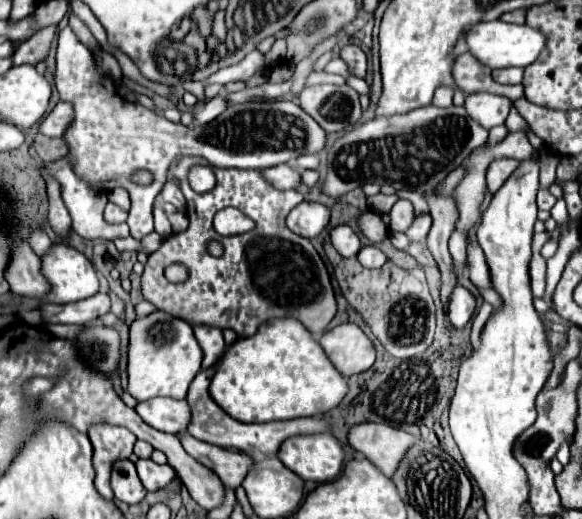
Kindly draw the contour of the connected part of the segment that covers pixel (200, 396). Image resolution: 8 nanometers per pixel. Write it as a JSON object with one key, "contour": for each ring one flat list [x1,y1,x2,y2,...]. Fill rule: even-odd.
{"contour":[[216,364,207,370,201,370,195,380,189,386,189,394,187,394,187,402,191,406,191,424,187,428,187,432,203,442,213,442,215,446,221,448,235,448,241,452,247,452,251,456,275,456,279,452,279,446,297,434,321,434,321,432,331,432,331,424,325,422,323,418,315,416,315,418,295,418,295,420,285,420,285,422,265,422,265,424,243,424,235,418,231,418,229,414,225,414,209,396,209,384,213,378,213,372,216,372]]}

